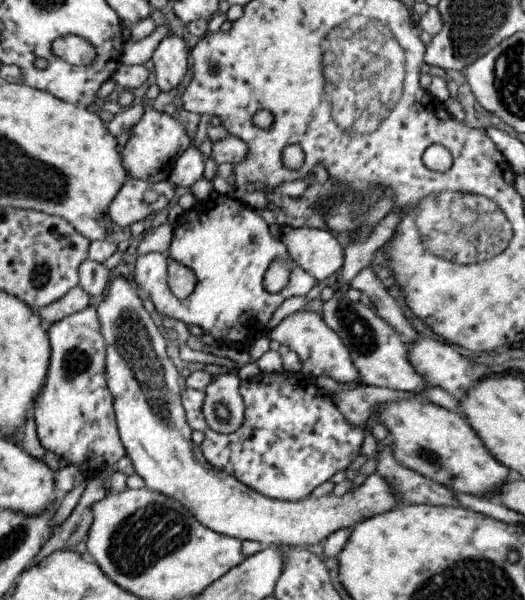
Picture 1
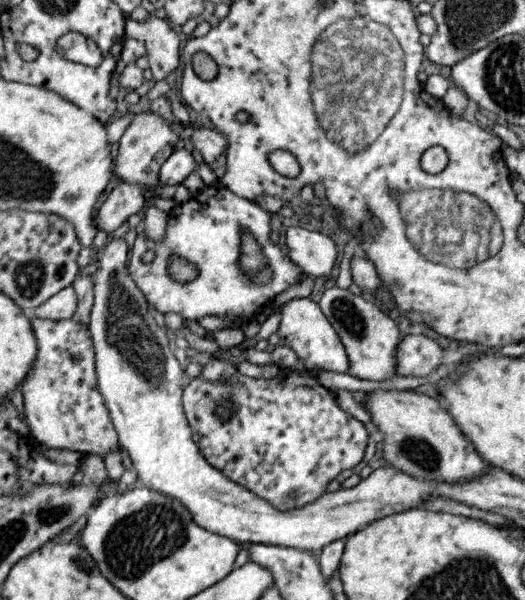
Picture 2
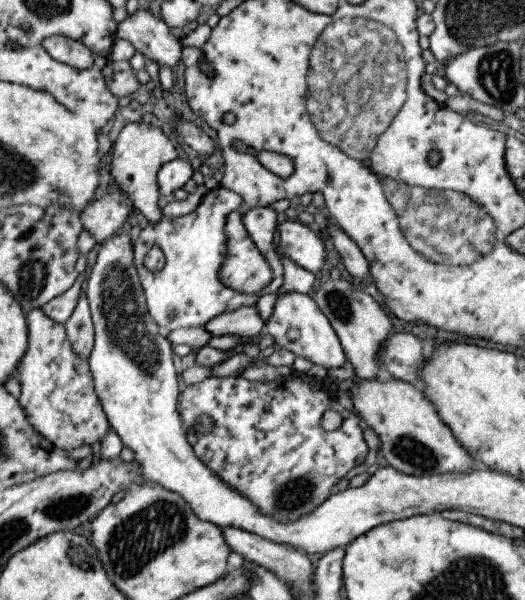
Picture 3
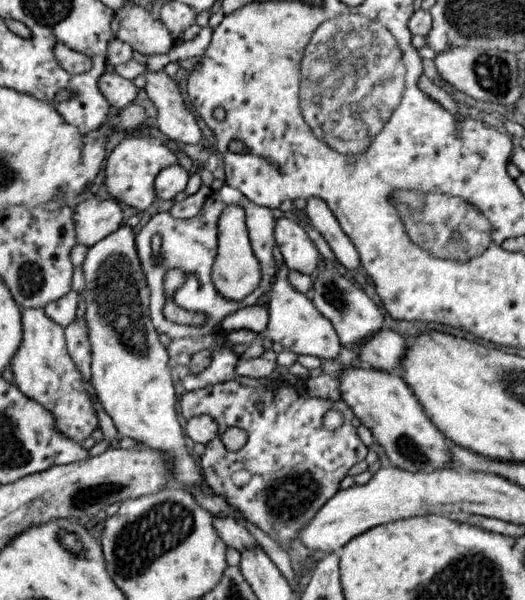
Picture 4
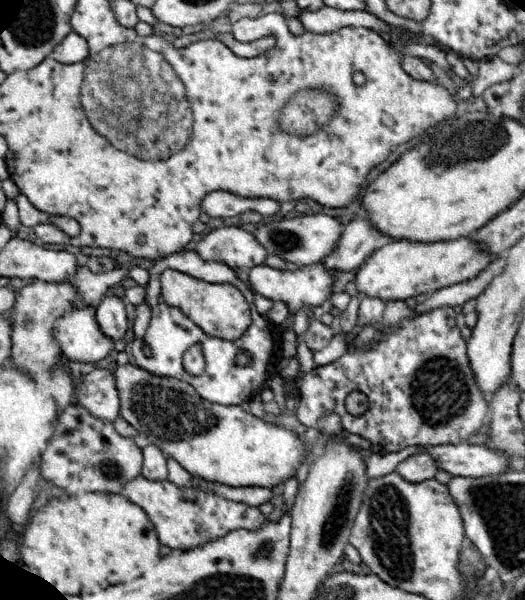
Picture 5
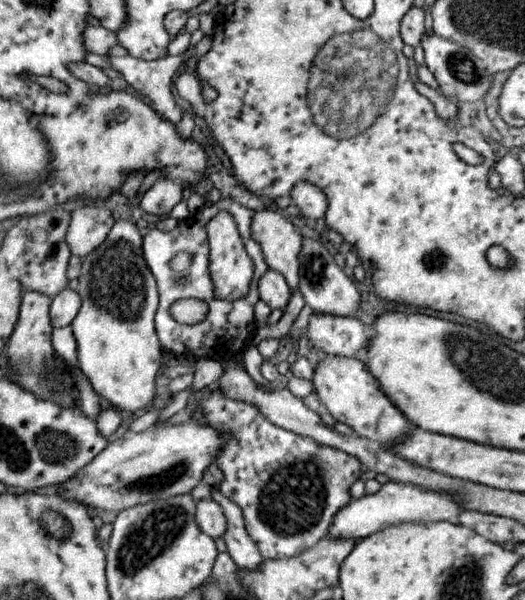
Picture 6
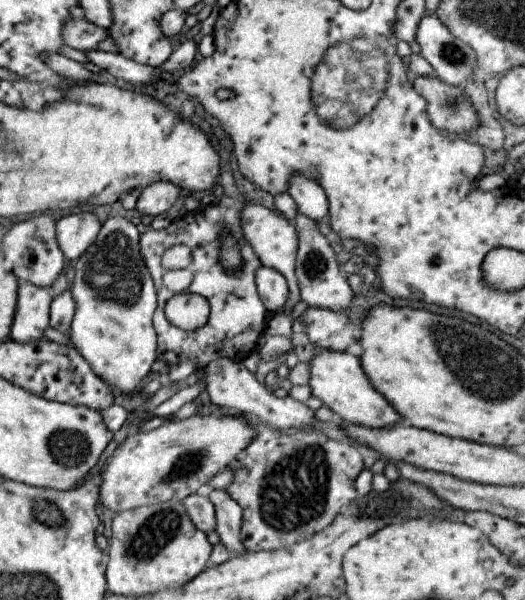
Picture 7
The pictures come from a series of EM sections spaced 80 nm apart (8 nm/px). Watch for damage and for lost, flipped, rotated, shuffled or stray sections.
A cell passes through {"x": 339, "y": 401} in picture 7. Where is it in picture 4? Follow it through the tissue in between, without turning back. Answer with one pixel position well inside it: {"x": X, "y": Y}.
{"x": 381, "y": 402}

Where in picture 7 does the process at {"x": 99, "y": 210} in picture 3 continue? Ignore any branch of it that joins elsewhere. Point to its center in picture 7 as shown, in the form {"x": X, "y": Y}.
{"x": 74, "y": 233}

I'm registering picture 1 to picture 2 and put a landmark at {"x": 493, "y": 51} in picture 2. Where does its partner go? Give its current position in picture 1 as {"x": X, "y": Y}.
{"x": 494, "y": 54}

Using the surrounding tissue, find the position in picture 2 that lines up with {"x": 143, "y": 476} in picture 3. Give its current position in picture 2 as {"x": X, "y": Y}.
{"x": 144, "y": 479}

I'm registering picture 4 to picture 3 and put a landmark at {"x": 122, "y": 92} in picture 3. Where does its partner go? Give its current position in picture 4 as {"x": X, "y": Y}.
{"x": 125, "y": 96}

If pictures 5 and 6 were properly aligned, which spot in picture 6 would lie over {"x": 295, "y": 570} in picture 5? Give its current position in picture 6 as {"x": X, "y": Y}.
{"x": 58, "y": 484}

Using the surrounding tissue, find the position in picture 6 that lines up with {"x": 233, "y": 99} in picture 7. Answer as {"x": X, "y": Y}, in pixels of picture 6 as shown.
{"x": 232, "y": 101}

